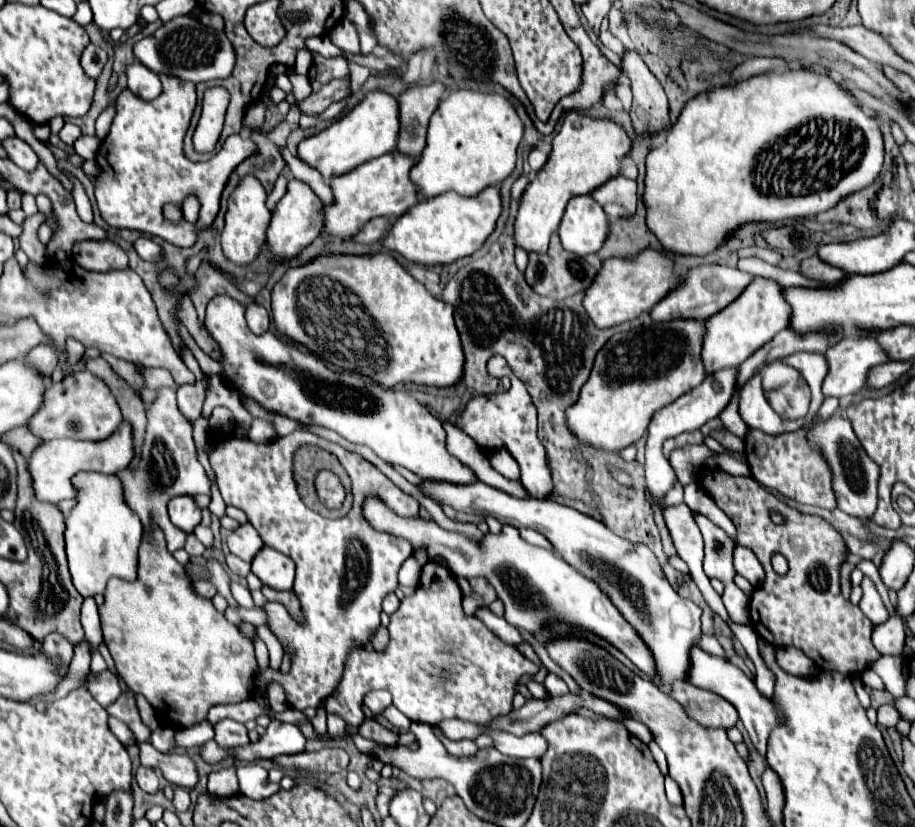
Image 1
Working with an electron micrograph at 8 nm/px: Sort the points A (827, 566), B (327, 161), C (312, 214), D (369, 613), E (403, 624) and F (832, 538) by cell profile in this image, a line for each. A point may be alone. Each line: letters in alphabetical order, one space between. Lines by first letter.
A F
B
C
D
E

